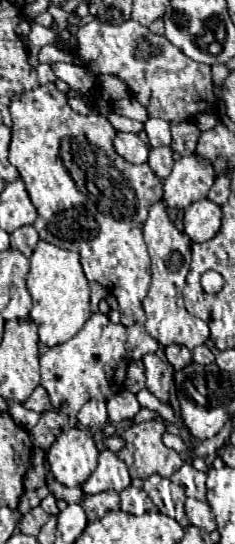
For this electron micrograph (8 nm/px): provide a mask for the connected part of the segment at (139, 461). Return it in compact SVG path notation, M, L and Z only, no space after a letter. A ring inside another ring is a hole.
M157 417L153 421L131 425L121 433L125 445L121 451L117 451L117 457L125 461L131 477L147 479L153 473L161 477L171 477L173 471L183 465L179 453L163 445L161 437L165 431L167 429L163 419Z

